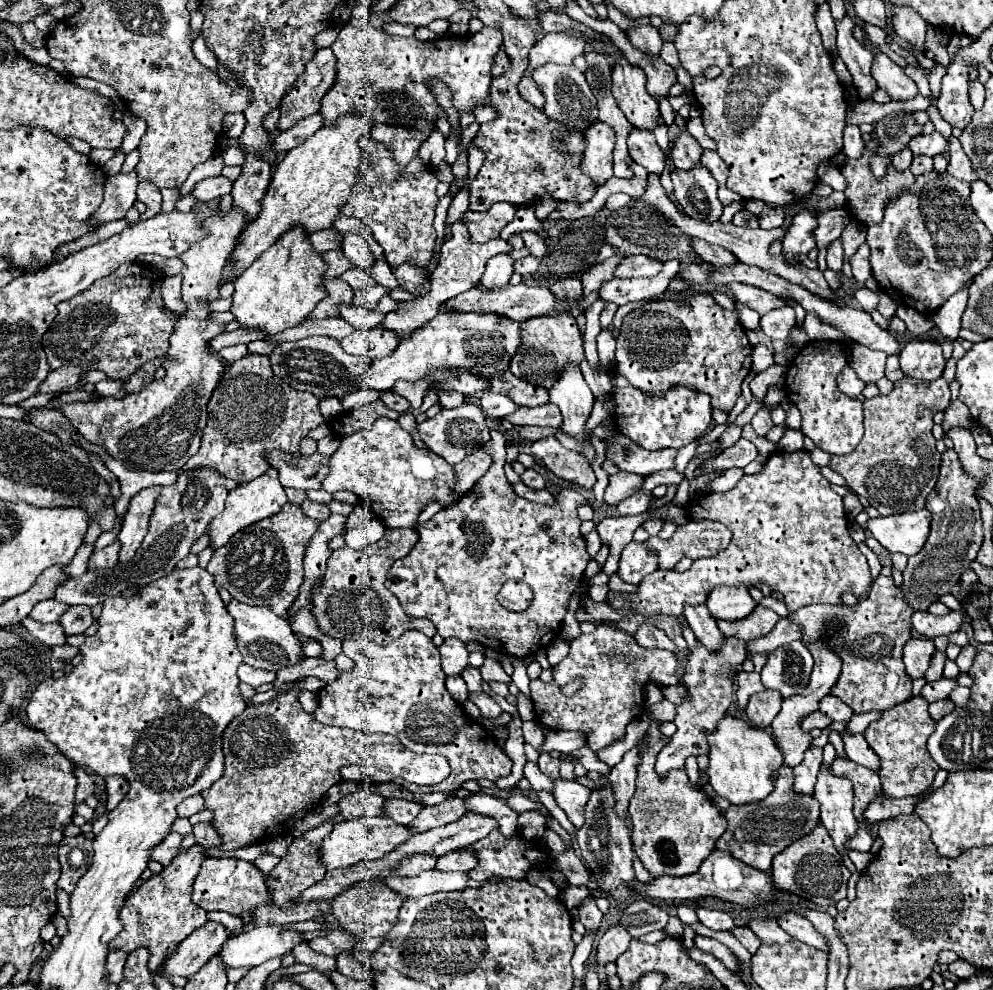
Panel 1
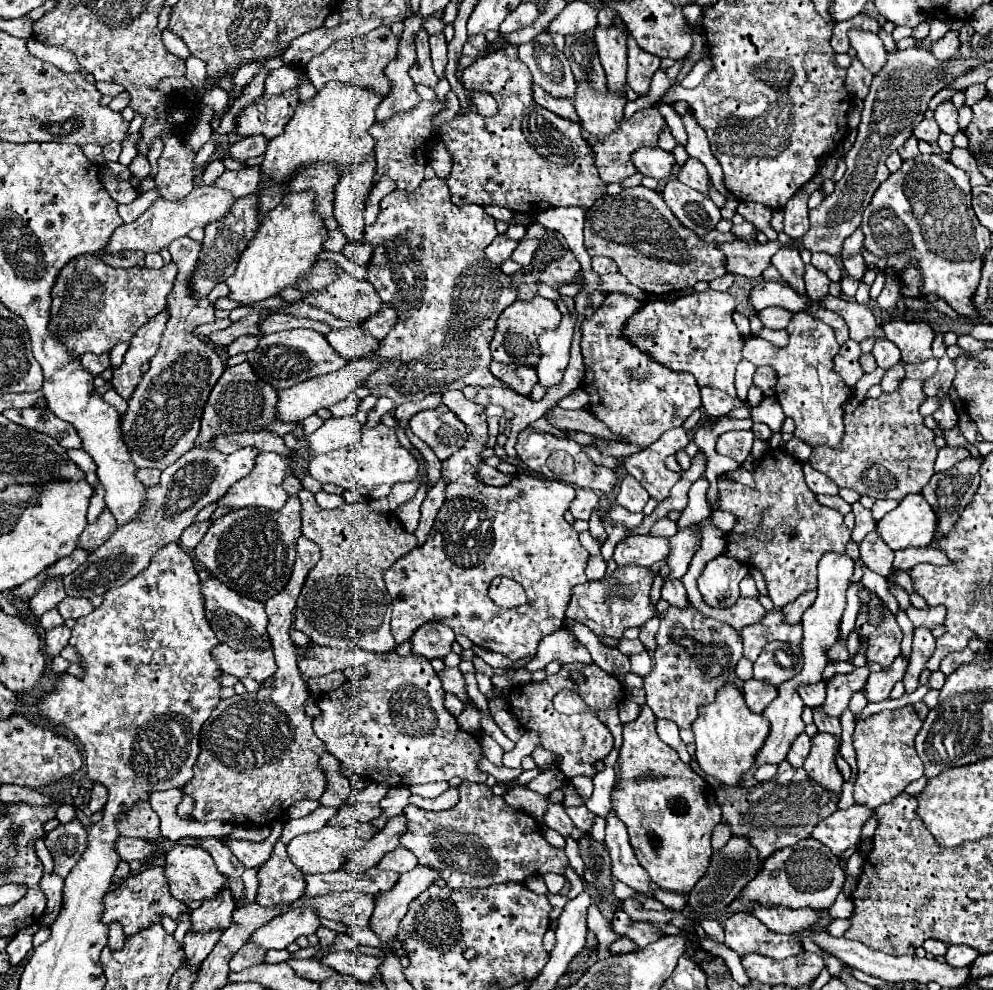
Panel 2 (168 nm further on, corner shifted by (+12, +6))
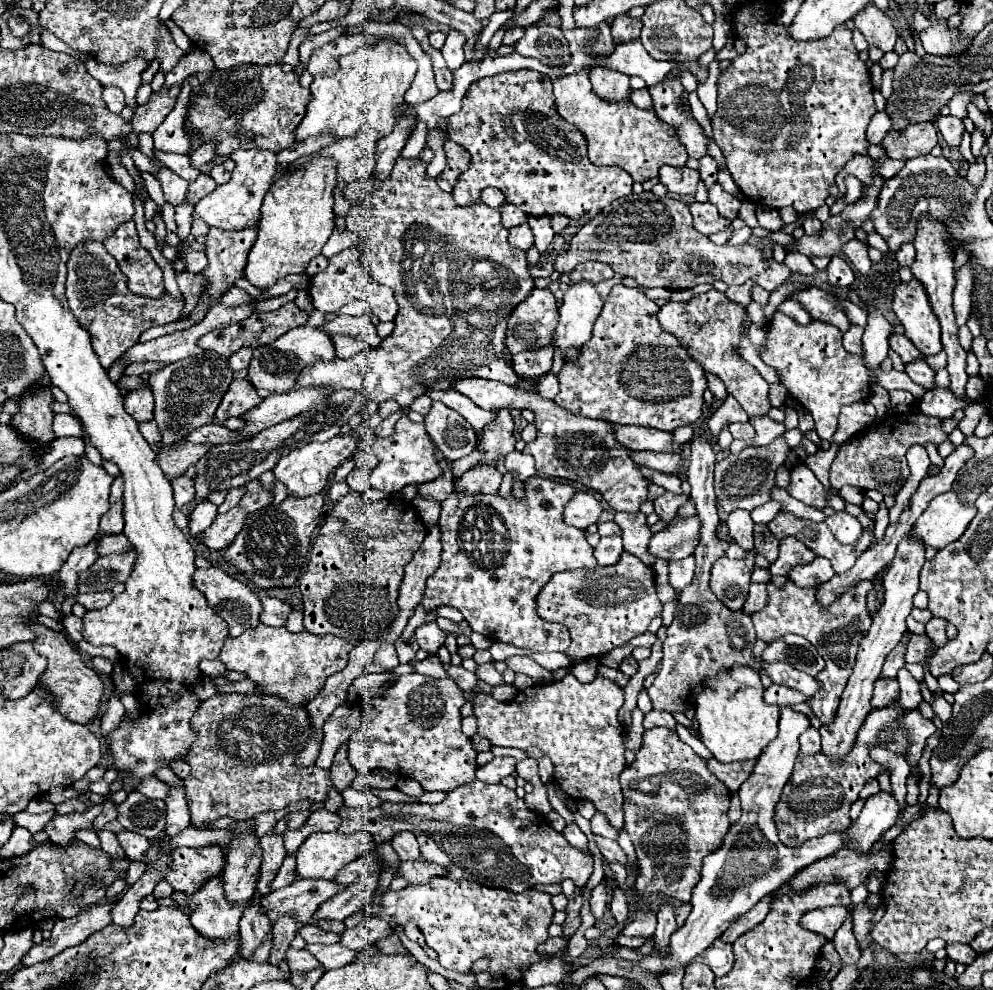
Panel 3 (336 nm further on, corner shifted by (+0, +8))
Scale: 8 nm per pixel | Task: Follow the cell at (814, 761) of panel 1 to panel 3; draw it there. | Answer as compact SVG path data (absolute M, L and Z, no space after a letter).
M807 728L801 736L799 736L799 742L801 742L801 750L803 754L815 754L821 750L821 736L817 732L817 728Z

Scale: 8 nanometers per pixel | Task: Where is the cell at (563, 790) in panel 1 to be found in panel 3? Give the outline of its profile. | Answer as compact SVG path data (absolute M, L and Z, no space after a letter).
M597 812L597 814L593 816L591 828L593 828L593 834L597 834L597 836L611 838L611 840L617 840L617 838L619 838L619 832L615 832L615 830L611 828L611 824L607 824L607 818L605 818L601 812Z

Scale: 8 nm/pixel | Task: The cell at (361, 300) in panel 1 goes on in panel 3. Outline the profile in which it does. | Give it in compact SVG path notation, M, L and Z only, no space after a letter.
M357 246L343 250L341 254L333 256L329 260L329 266L323 272L319 272L311 278L307 292L311 296L313 308L319 310L319 312L325 312L325 314L335 314L339 308L343 308L345 304L349 304L353 300L367 302L369 308L373 310L373 314L379 320L393 320L395 314L397 314L395 292L371 278L371 272L369 272L369 268L365 266L365 260L363 260L363 252Z

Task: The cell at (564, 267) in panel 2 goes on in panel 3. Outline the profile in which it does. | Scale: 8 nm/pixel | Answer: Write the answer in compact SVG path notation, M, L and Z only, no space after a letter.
M651 192L629 194L607 206L573 236L569 250L555 260L554 269L565 274L587 260L609 264L615 274L635 278L647 288L667 290L685 290L717 280L723 280L729 286L741 286L745 280L755 280L771 292L791 276L791 270L783 262L767 258L759 246L715 246L707 236L693 228L691 212L685 202L667 196L657 198Z

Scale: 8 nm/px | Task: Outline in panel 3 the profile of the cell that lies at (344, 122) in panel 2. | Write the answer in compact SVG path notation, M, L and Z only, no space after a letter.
M393 36L367 40L355 54L339 56L339 70L331 76L317 74L311 82L313 100L307 114L299 124L295 136L305 140L311 134L331 132L339 138L355 136L363 126L373 126L381 136L387 136L395 126L395 110L403 104L403 94L411 86L417 72L417 62L409 56L407 48Z

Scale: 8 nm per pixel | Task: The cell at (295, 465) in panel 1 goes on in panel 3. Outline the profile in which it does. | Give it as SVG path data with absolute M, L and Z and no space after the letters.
M205 424L205 426L197 428L195 432L189 432L187 440L195 442L195 444L225 444L225 442L235 444L235 440L239 440L239 436L237 436L237 432L227 430L225 426Z

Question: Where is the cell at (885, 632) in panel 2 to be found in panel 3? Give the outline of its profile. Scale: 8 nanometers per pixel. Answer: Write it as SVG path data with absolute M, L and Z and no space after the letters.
M913 634L913 636L911 636L911 640L909 640L909 644L907 644L905 662L909 662L909 664L915 664L915 662L923 662L923 660L929 656L929 652L931 652L931 646L933 646L931 638Z

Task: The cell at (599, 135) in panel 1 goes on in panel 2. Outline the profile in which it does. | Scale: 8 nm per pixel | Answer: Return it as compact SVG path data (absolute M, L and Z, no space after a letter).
M587 82L577 84L575 94L575 110L579 116L579 122L585 132L589 134L611 134L619 128L623 120L623 106L627 98L615 98L611 92L599 96Z

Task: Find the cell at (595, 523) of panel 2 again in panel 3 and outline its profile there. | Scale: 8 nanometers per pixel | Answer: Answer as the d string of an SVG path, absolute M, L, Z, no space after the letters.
M621 536L601 538L599 544L595 546L595 558L597 558L597 564L601 564L601 566L611 566L611 564L615 564L621 554L623 554Z

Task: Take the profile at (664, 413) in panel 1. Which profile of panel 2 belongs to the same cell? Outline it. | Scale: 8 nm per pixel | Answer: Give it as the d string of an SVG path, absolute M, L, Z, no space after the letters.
M609 292L601 308L583 322L581 352L585 362L583 390L589 392L589 412L595 414L607 428L621 436L627 444L639 448L651 446L659 436L675 426L681 426L699 406L699 386L691 374L673 372L657 366L633 346L627 346L621 336L623 322L641 308L641 302L619 292Z

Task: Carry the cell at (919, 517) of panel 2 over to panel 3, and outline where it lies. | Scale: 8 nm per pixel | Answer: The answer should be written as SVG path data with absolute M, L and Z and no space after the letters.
M945 492L931 500L929 508L917 518L913 532L915 536L923 538L927 546L939 550L959 540L975 514L975 504L963 504L955 492Z

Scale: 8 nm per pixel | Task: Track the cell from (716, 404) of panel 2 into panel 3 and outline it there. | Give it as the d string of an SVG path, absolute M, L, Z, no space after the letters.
M705 372L705 378L707 378L707 384L709 384L709 390L715 394L715 398L723 400L727 398L727 390L725 390L725 384L711 372Z

